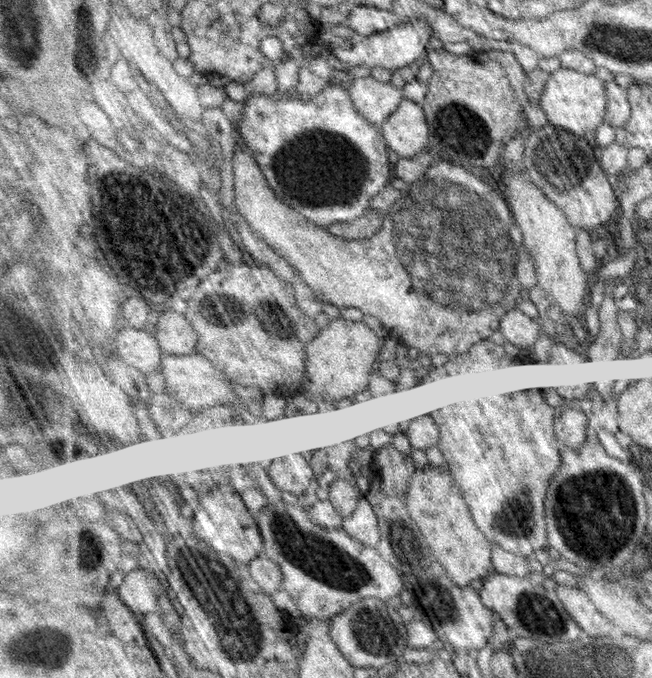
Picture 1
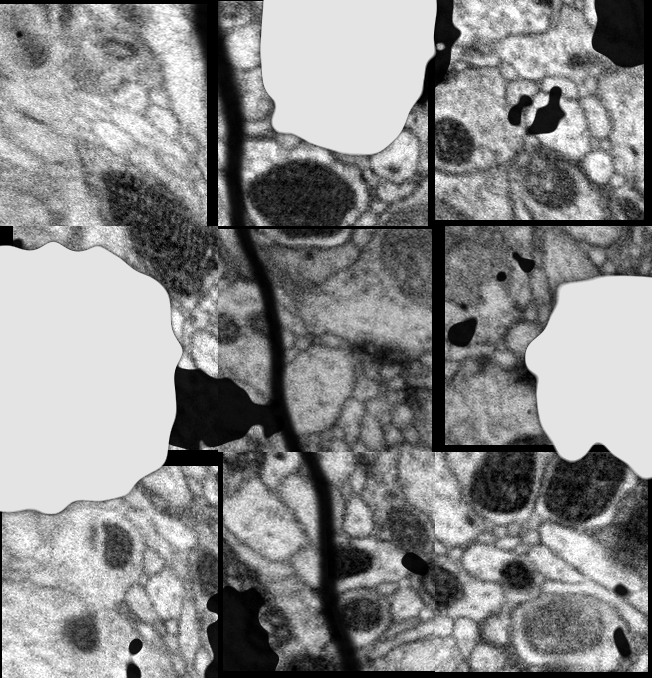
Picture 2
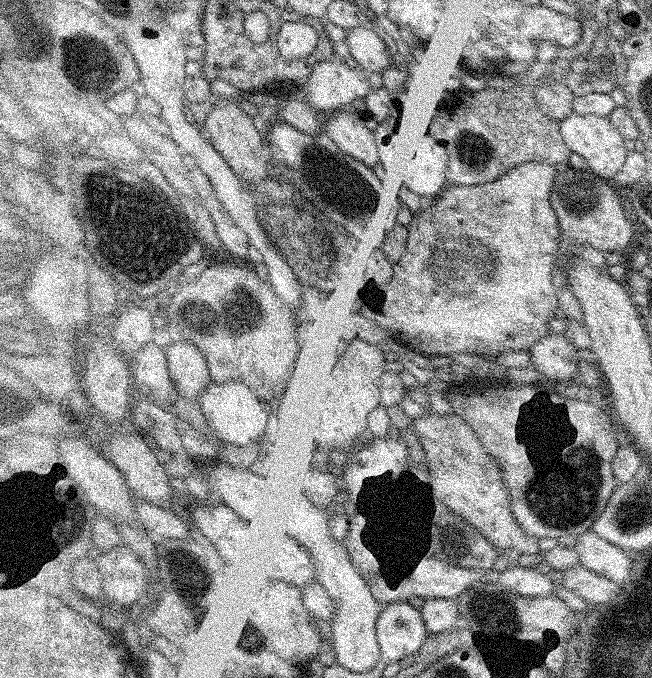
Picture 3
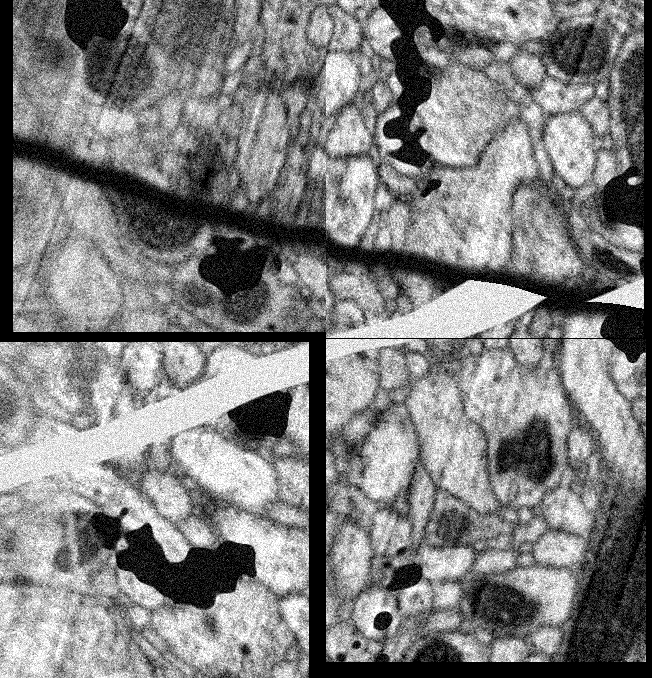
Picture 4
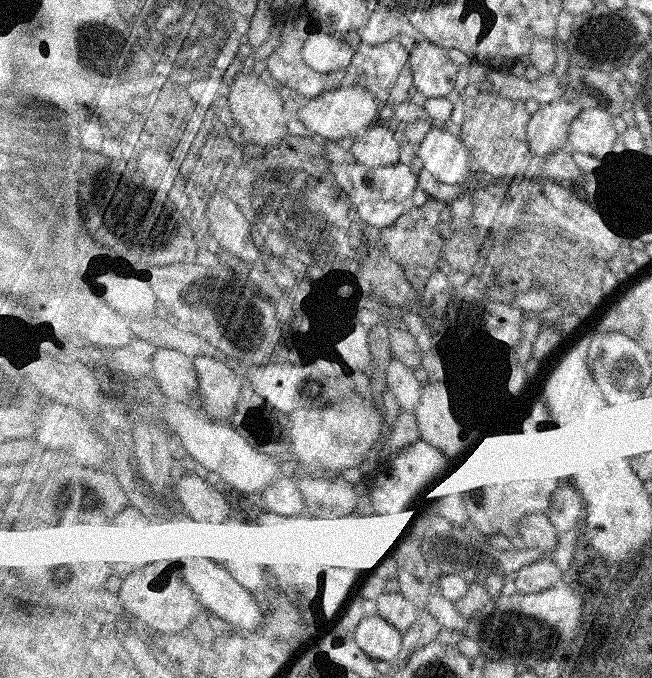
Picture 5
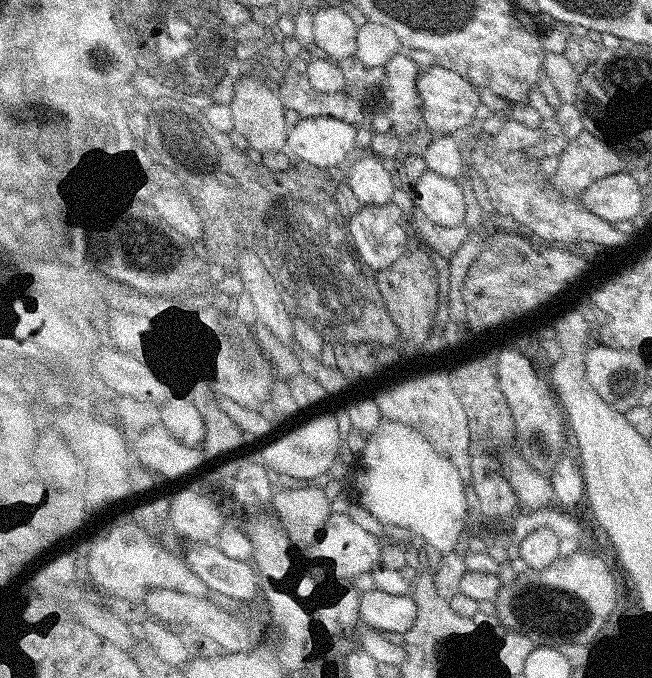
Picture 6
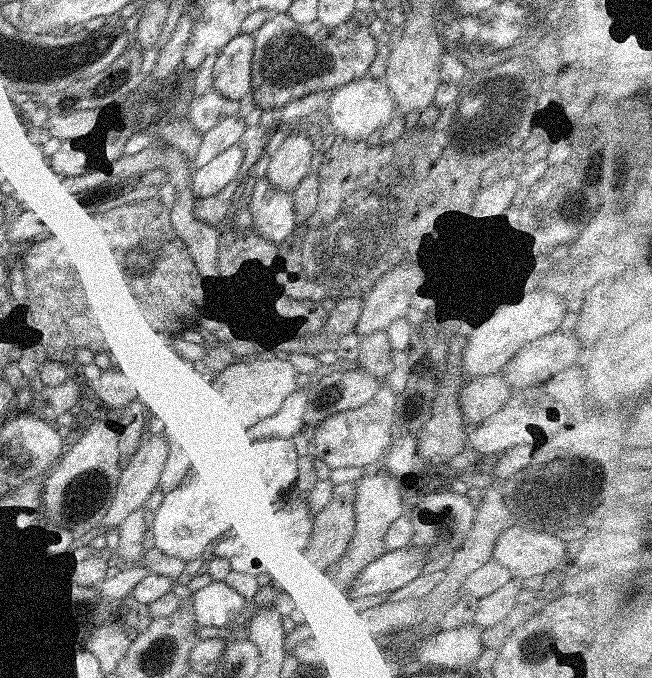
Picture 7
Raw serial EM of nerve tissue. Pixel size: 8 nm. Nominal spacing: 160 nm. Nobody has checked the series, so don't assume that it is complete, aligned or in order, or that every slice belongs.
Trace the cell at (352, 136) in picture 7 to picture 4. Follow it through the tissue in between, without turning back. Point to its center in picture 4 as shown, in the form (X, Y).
(334, 82)

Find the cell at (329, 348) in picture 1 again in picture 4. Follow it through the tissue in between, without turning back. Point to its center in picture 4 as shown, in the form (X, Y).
(342, 381)

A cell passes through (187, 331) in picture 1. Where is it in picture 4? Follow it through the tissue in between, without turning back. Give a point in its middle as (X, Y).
(185, 362)

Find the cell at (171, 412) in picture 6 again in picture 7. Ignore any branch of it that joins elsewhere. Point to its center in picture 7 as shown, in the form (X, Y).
(481, 396)

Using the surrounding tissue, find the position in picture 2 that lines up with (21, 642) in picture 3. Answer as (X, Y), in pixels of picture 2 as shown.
(80, 654)

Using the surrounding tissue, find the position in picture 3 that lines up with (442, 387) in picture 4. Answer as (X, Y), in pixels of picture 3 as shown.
(450, 409)

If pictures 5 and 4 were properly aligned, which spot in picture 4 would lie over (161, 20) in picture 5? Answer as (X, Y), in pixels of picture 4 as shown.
(182, 27)

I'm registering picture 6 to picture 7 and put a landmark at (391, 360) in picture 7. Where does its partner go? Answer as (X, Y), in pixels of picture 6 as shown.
(280, 403)

